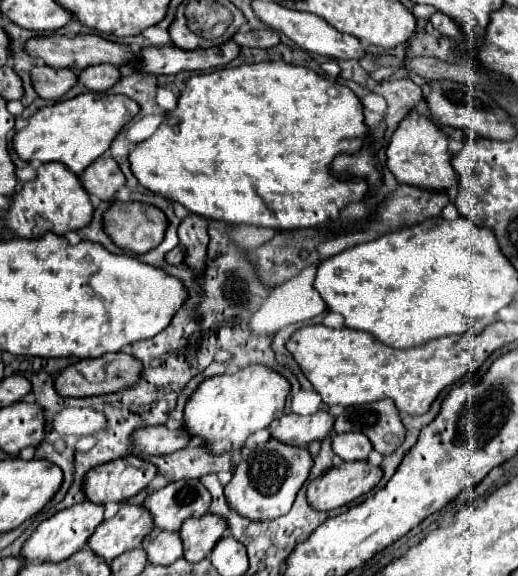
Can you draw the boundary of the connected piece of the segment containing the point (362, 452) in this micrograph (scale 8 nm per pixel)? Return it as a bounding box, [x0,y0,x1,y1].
[331,432,373,462]

